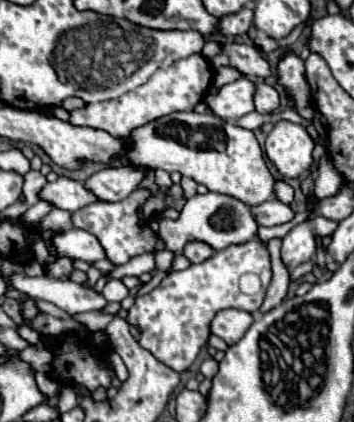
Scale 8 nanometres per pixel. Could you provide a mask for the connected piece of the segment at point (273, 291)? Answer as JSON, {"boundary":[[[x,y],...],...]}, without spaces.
{"boundary":[[[281,239],[267,241],[267,249],[269,249],[269,255],[271,255],[271,267],[273,267],[273,279],[267,287],[267,295],[265,295],[265,301],[261,305],[263,313],[277,307],[285,299],[287,287],[289,287],[289,271],[285,269],[285,265],[281,261],[279,247],[281,247]]]}

